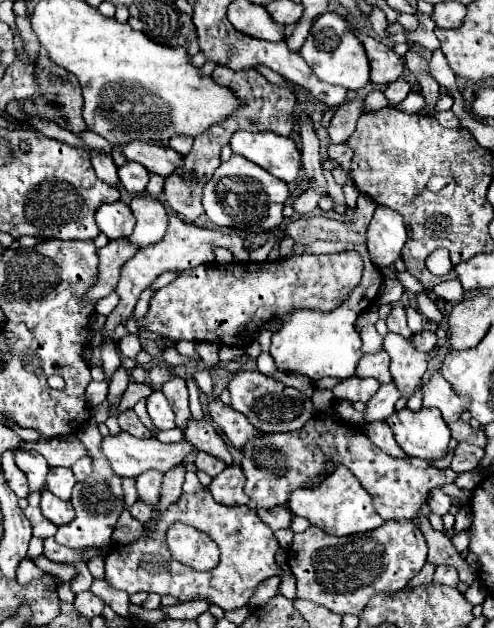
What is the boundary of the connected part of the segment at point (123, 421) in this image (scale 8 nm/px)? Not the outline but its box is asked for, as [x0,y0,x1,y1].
[118,410,154,438]

